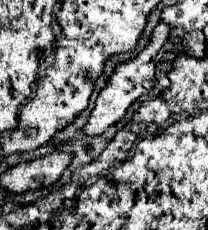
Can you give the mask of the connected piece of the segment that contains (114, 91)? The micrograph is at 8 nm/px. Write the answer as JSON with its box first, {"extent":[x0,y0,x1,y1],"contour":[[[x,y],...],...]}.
{"extent":[84,23,170,135],"contour":[[[158,23],[156,29],[154,29],[154,33],[152,33],[150,43],[142,49],[142,53],[138,57],[134,57],[132,61],[122,63],[122,65],[116,67],[114,75],[108,79],[108,85],[100,91],[100,95],[96,99],[96,107],[94,107],[94,111],[92,111],[90,119],[88,119],[88,125],[84,127],[84,135],[102,135],[108,127],[112,127],[114,123],[118,123],[126,115],[128,107],[136,99],[140,99],[142,95],[148,95],[152,91],[152,87],[154,87],[156,55],[162,49],[162,45],[168,41],[168,33],[170,33],[170,27],[166,23]]]}

